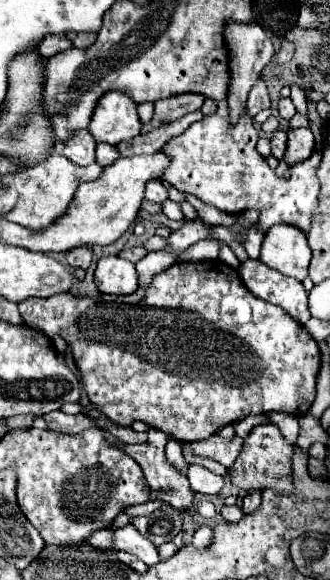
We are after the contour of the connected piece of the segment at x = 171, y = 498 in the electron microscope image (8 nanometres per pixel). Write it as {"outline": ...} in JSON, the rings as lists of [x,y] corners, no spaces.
{"outline":[[[150,429],[150,431],[148,431],[148,441],[146,441],[146,443],[140,443],[140,445],[124,445],[124,443],[120,443],[118,439],[114,439],[110,433],[106,433],[106,437],[108,437],[114,445],[118,445],[120,449],[124,449],[130,457],[134,457],[134,459],[138,461],[138,465],[142,467],[142,471],[144,471],[144,475],[146,475],[146,481],[148,481],[150,489],[158,493],[158,499],[160,499],[160,501],[164,501],[166,505],[170,505],[170,507],[174,507],[174,509],[180,509],[180,511],[186,511],[188,507],[192,507],[192,503],[194,503],[194,491],[190,489],[190,483],[188,483],[186,475],[182,475],[182,473],[180,473],[172,463],[168,463],[168,459],[164,457],[164,445],[166,445],[166,441],[168,441],[168,435],[166,435],[166,433],[162,433],[162,431],[158,431],[158,429]]]}

